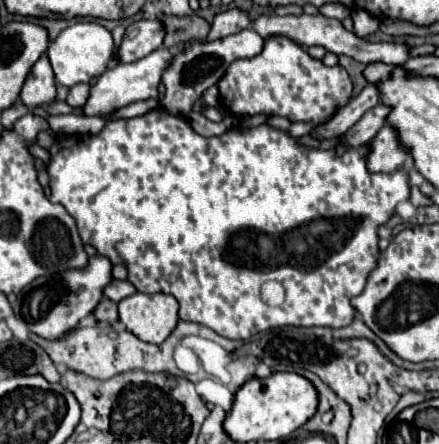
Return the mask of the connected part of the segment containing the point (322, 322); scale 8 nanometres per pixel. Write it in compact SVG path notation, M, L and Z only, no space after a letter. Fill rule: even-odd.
M160 106L154 108L154 110L150 110L150 112L146 112L146 114L142 114L142 116L136 116L136 118L116 118L116 120L110 120L110 122L106 122L106 126L104 126L98 134L88 136L88 138L84 138L84 136L80 136L80 134L60 134L58 140L50 146L48 152L50 152L50 162L48 162L46 170L48 170L48 176L50 176L50 190L52 190L50 202L62 204L62 206L66 208L66 212L76 220L76 226L78 226L78 232L80 232L82 242L94 246L94 248L98 250L98 254L108 256L108 258L112 260L112 264L124 264L124 266L128 268L128 280L136 286L138 292L144 292L144 294L158 294L158 292L164 292L164 294L176 296L176 300L178 300L178 304L180 304L180 318L182 318L182 320L198 322L198 324L202 324L202 326L208 326L208 328L212 328L216 334L220 334L220 336L224 336L224 338L230 338L230 340L248 340L250 336L254 336L254 334L258 334L258 332L262 332L262 330L268 330L268 328L276 328L276 326L328 326L328 328L342 328L342 326L348 326L348 324L354 320L354 316L356 316L356 308L354 308L354 314L352 314L352 304L350 304L350 300L352 300L354 296L358 296L358 294L364 290L366 278L368 278L368 274L376 268L376 262L378 262L378 256L380 256L380 248L378 248L378 228L390 220L390 216L396 212L396 204L398 204L398 202L404 202L404 200L410 198L410 178L408 178L408 174L406 174L402 168L398 168L398 170L394 170L394 172L390 172L390 174L382 174L382 172L376 172L376 174L374 174L374 172L368 172L368 168L366 168L366 156L368 156L368 152L370 152L370 146L368 146L368 144L362 144L362 146L358 146L358 148L346 146L344 154L338 156L336 150L318 150L318 148L302 146L302 144L298 142L298 138L290 136L286 130L272 128L272 126L268 126L268 124L260 124L260 126L256 126L256 128L228 130L228 132L224 132L222 136L210 136L210 138L206 138L206 136L200 136L200 134L190 126L190 122L188 122L186 118L174 116L174 114L170 114L170 112L164 112L164 108L160 108ZM268 280L276 280L276 282L280 282L280 284L284 286L284 290L286 290L286 300L284 300L282 306L272 308L272 306L268 306L266 302L262 302L262 298L260 298L260 286L262 286L264 282L268 282Z

